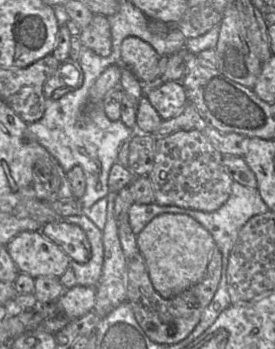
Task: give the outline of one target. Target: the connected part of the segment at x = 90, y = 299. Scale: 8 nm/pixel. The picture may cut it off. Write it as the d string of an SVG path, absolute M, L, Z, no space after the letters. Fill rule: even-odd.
M75 286L65 292L53 303L58 308L58 314L69 320L82 317L94 309L97 286Z

